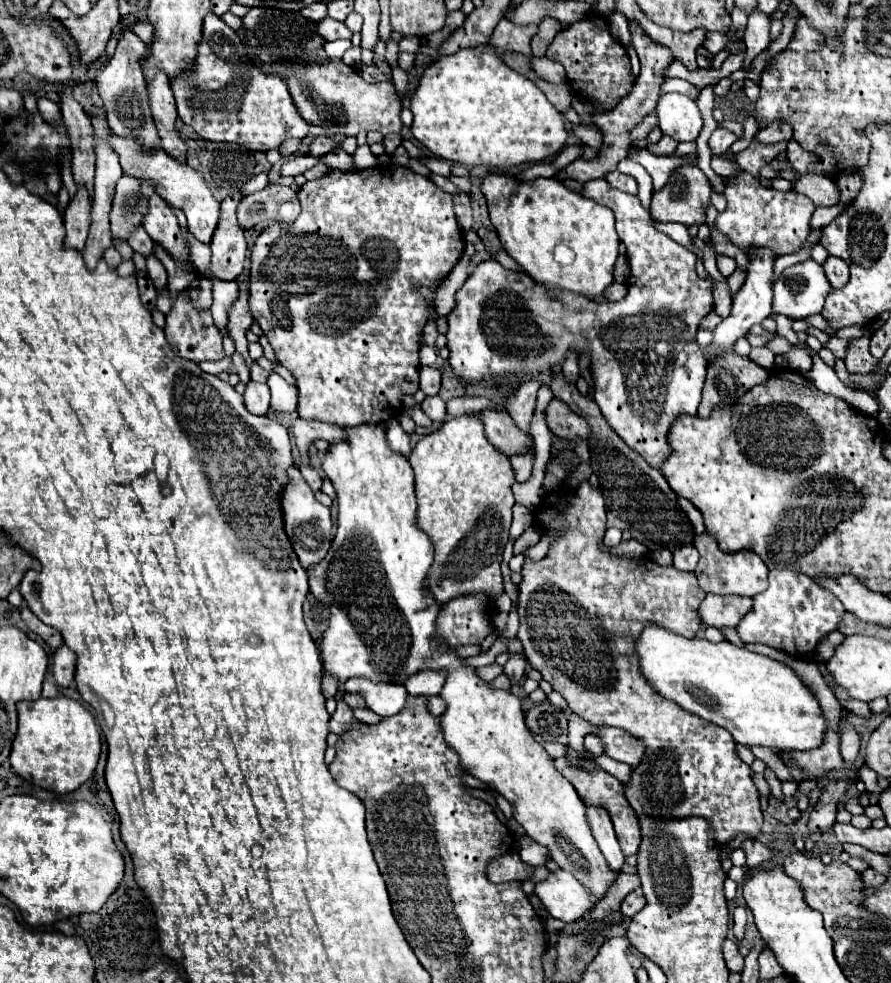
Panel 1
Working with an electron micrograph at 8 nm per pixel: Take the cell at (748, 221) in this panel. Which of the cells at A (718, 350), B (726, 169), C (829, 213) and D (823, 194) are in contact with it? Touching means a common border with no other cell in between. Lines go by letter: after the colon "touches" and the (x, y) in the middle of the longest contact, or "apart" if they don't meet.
A: touches (763, 249)
B: touches (735, 175)
C: touches (811, 218)
D: touches (805, 196)

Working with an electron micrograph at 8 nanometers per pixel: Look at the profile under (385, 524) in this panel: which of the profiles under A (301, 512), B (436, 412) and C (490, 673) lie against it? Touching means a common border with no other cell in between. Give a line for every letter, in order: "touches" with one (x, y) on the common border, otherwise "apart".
A: touches (323, 557)
B: apart
C: touches (481, 676)

